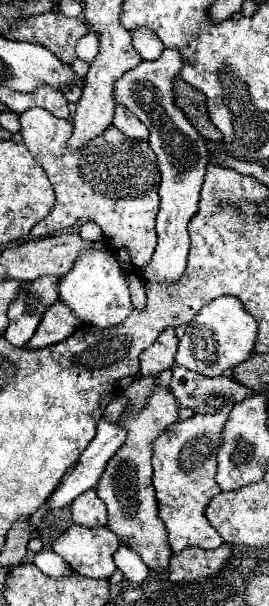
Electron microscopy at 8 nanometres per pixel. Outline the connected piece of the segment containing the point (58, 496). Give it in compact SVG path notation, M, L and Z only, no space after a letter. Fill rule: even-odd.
M99 420L95 438L85 448L79 462L65 472L61 484L53 492L51 508L67 506L85 490L95 488L97 480L101 478L101 474L105 470L105 464L123 446L125 440L127 440L125 428L121 428L117 422L109 424L105 420Z

